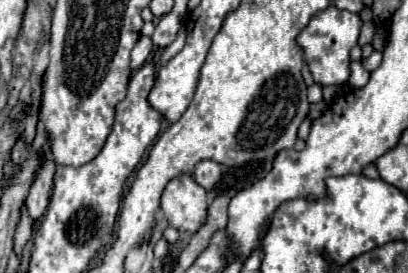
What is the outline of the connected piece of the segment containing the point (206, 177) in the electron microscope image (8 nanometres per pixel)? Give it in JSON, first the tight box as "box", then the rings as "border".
{"box":[192,159,222,191],"border":[[[206,159],[206,161],[200,161],[200,163],[194,167],[192,175],[194,175],[194,179],[196,179],[206,191],[212,191],[212,189],[214,189],[214,183],[218,183],[218,179],[220,179],[222,173],[220,173],[220,165],[218,165],[216,161]]]}

